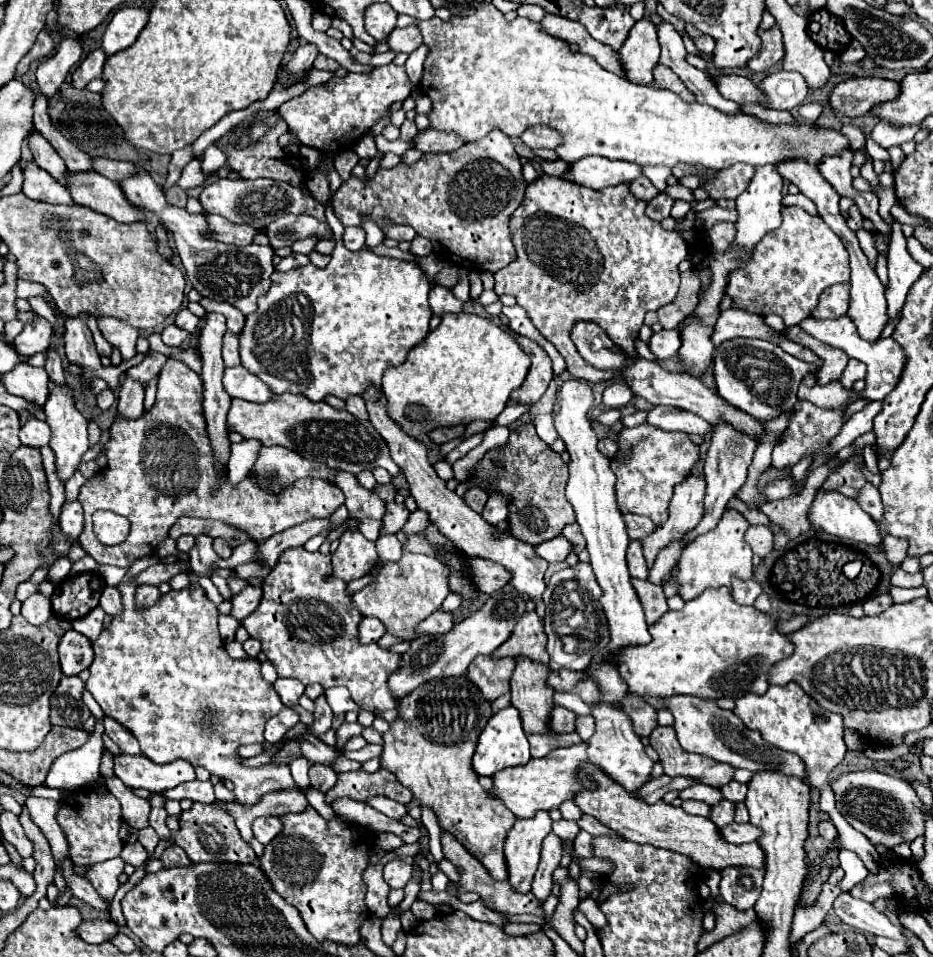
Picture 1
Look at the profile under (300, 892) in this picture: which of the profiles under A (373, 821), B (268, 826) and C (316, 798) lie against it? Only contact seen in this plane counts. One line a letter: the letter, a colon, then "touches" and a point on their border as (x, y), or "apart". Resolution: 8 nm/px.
A: touches (357, 823)
B: touches (278, 833)
C: touches (321, 815)

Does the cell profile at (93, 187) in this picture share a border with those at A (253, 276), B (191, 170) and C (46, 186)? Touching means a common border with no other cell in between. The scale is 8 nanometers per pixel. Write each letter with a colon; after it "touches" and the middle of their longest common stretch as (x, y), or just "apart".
A: touches (129, 200)
B: apart
C: touches (69, 193)

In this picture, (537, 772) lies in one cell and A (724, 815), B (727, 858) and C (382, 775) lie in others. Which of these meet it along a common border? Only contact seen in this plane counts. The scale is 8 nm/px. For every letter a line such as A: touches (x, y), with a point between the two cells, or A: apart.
A: apart
B: touches (593, 781)
C: apart

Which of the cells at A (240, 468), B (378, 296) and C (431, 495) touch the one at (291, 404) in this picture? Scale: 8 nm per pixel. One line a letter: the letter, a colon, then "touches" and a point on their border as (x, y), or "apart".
A: touches (254, 439)
B: touches (300, 394)
C: touches (386, 445)

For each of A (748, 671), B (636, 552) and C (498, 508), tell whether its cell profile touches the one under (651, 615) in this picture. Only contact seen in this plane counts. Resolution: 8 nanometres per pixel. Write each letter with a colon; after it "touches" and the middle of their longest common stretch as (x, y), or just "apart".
A: touches (659, 618)
B: touches (639, 578)
C: apart

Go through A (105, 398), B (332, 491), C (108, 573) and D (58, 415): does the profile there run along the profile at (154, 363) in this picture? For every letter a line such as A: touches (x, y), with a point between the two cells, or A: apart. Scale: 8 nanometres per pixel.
A: apart
B: touches (163, 366)
C: apart
D: apart

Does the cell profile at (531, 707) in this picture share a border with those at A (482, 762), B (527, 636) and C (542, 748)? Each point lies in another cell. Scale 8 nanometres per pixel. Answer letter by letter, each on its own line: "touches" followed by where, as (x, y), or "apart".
A: touches (520, 719)
B: touches (531, 658)
C: touches (540, 732)

